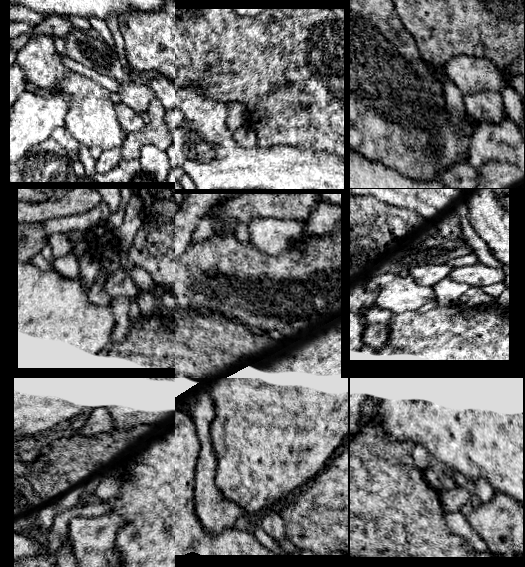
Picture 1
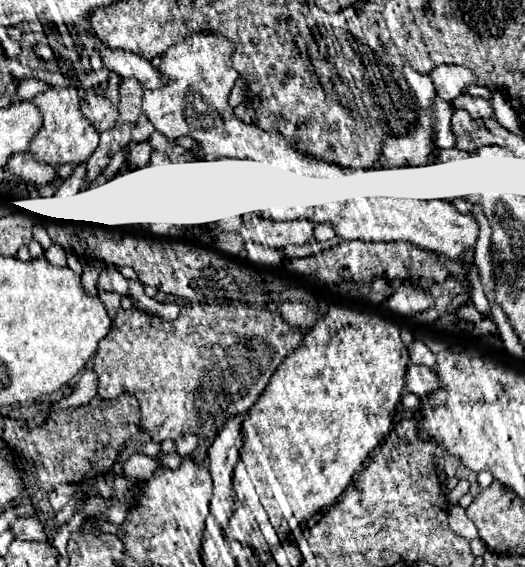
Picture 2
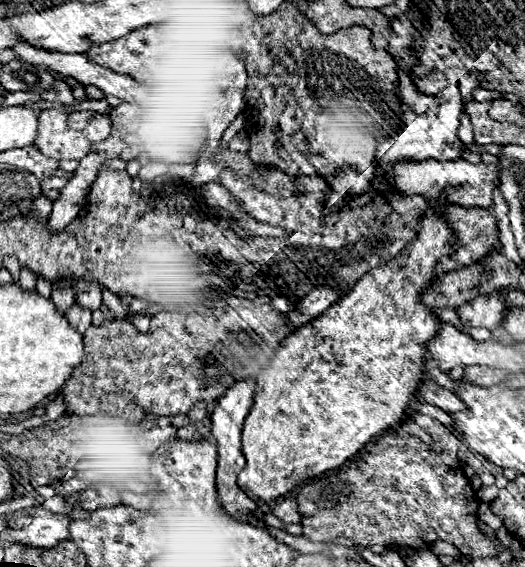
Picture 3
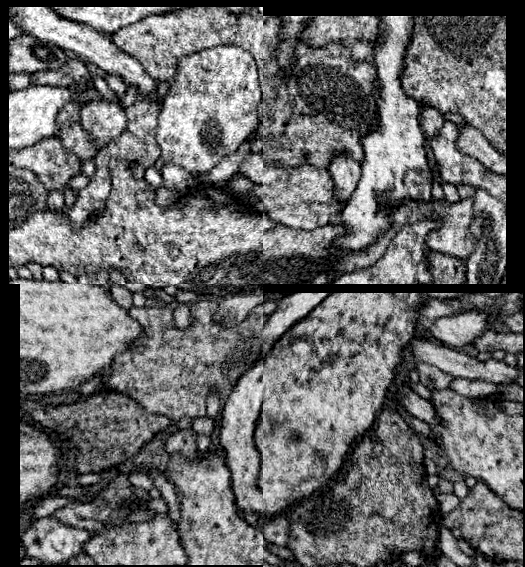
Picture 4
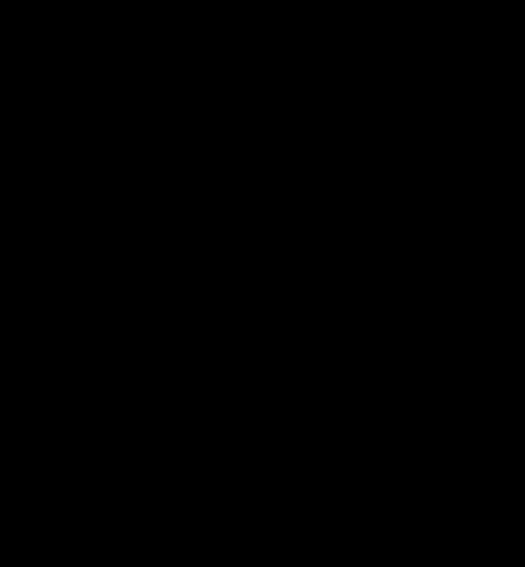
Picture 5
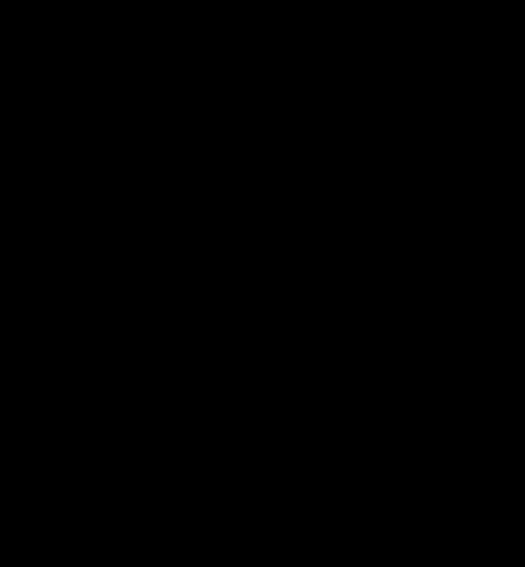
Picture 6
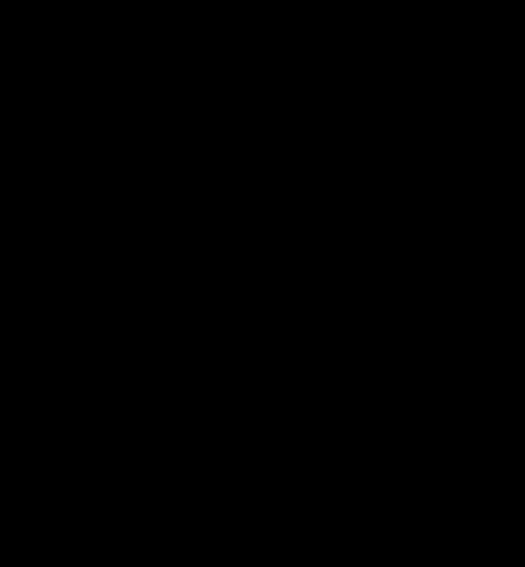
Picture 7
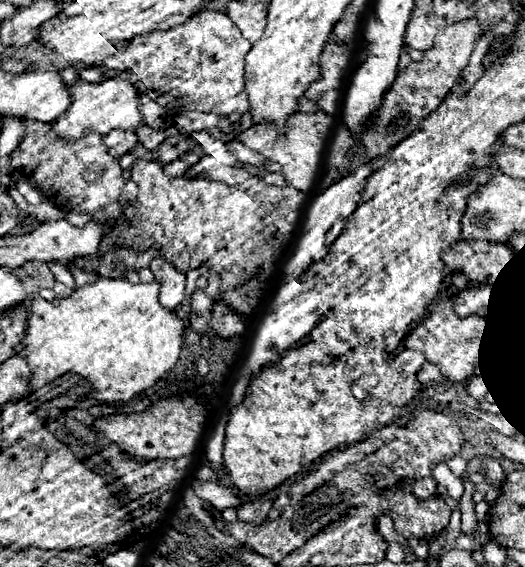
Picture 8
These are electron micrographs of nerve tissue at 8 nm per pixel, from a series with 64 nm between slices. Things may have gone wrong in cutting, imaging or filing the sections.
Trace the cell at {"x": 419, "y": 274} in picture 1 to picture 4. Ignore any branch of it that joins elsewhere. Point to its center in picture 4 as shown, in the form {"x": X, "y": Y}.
{"x": 455, "y": 333}

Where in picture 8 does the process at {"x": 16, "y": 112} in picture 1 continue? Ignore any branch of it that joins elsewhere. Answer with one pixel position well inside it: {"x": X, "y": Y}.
{"x": 105, "y": 107}

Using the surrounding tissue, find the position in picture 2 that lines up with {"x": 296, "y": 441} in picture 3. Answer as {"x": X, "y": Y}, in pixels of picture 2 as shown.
{"x": 294, "y": 472}

